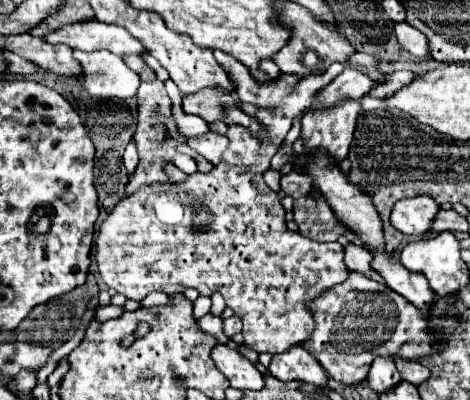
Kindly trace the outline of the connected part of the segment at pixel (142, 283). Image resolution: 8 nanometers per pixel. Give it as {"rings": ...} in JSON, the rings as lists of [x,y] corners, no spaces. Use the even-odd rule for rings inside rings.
{"rings":[[[352,54],[346,64],[332,64],[330,70],[322,76],[302,78],[290,96],[282,98],[280,104],[264,108],[250,102],[242,102],[232,98],[230,104],[220,104],[222,108],[236,106],[244,114],[256,118],[262,126],[268,128],[270,140],[262,142],[250,134],[244,126],[228,124],[228,148],[222,154],[220,162],[210,172],[190,174],[184,182],[172,184],[150,184],[142,186],[138,192],[120,200],[112,210],[108,220],[100,226],[100,234],[96,240],[96,262],[102,280],[108,288],[124,294],[130,300],[140,302],[148,292],[158,290],[164,294],[184,292],[186,288],[196,288],[202,296],[210,296],[212,292],[220,292],[226,304],[234,310],[236,316],[244,322],[242,336],[244,344],[262,354],[280,354],[290,346],[300,344],[312,332],[312,316],[308,314],[310,298],[328,290],[328,286],[340,284],[348,280],[348,268],[344,264],[344,248],[338,242],[314,242],[300,232],[292,232],[284,220],[284,206],[276,192],[272,192],[264,184],[264,172],[270,168],[272,156],[278,152],[278,146],[286,138],[292,120],[302,114],[314,102],[314,94],[326,86],[334,76],[338,76],[346,65],[376,66],[377,59],[371,55]]]}

